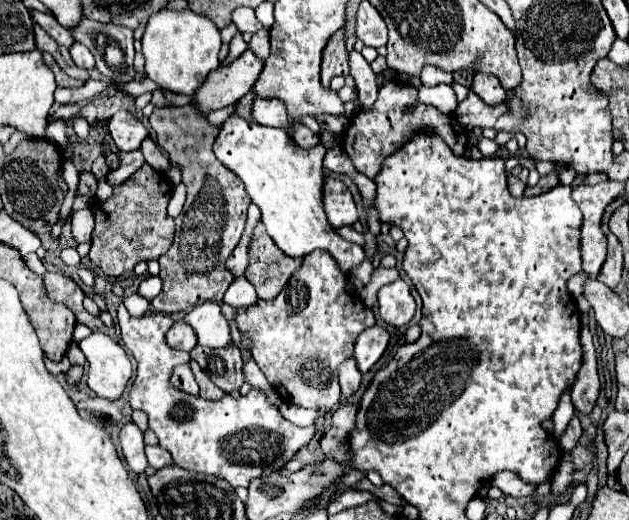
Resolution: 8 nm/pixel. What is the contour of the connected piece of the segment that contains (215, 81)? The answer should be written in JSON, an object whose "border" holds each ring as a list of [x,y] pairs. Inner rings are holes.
{"border":[[[247,49],[235,63],[209,73],[203,87],[195,91],[197,107],[207,115],[209,111],[237,103],[251,91],[261,69],[263,61],[251,49]]]}

